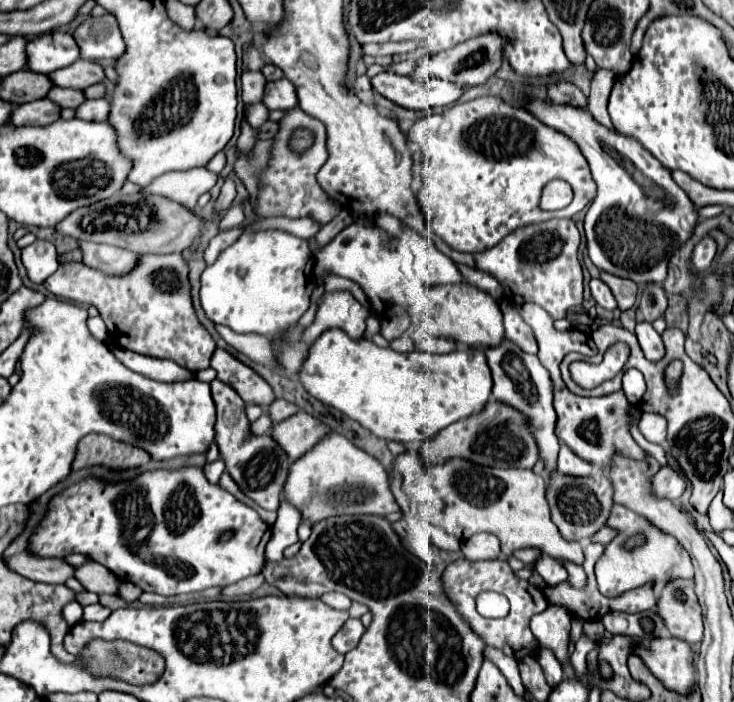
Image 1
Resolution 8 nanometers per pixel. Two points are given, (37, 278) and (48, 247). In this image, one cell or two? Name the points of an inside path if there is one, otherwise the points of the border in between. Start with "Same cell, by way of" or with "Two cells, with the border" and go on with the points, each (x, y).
Same cell, by way of (35, 270), (47, 258)

